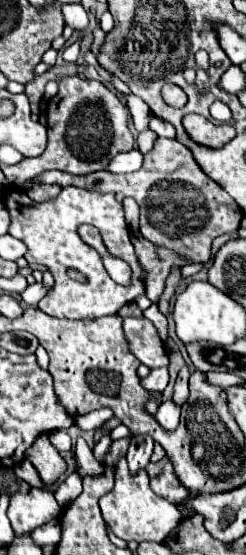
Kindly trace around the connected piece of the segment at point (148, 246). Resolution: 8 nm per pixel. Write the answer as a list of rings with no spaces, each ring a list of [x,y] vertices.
[[[132,232],[130,240],[134,244],[134,250],[136,250],[136,256],[138,256],[138,264],[146,272],[144,274],[146,296],[156,304],[160,294],[162,294],[162,290],[164,290],[164,282],[166,282],[170,270],[178,268],[178,266],[192,264],[192,262],[188,258],[172,252],[172,250],[166,250],[162,246],[154,246],[146,238],[142,238],[140,232]]]

